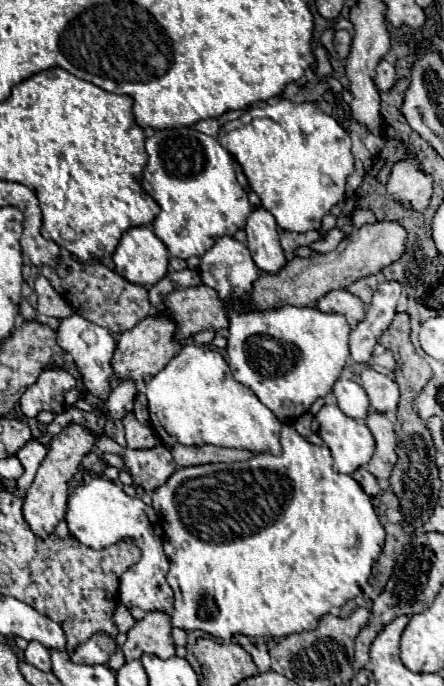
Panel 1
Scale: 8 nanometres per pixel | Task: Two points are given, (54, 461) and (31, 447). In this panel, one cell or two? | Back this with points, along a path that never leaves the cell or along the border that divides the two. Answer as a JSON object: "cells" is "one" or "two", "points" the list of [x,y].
{"cells":"two","points":[[24,497],[25,492],[35,479],[41,462],[47,456],[48,447]]}

